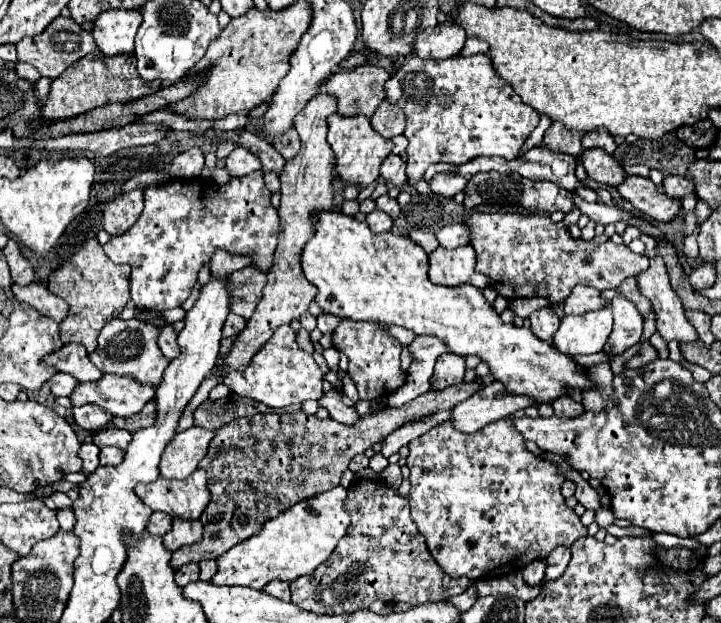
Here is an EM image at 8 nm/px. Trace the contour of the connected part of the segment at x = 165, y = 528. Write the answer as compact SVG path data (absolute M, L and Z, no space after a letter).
M153 512L151 518L149 518L149 524L147 524L147 532L151 536L165 536L171 528L171 522L173 518L165 512Z

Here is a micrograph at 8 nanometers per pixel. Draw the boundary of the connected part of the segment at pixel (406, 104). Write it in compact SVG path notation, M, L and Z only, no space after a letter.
M475 54L467 58L453 56L447 60L421 60L413 56L387 80L385 100L397 104L407 116L407 126L403 136L409 140L407 178L409 178L409 186L413 188L417 182L423 180L427 166L433 162L463 164L477 156L501 156L505 160L517 158L525 138L539 124L539 114L527 104L523 104L509 84L497 78L491 60L485 54Z

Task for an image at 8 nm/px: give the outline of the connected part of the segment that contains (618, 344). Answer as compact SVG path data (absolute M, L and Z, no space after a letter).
M615 298L611 302L611 310L613 310L613 316L615 316L615 324L613 324L613 332L611 332L603 350L609 356L615 356L615 354L621 354L627 348L635 346L641 340L643 316L625 298Z

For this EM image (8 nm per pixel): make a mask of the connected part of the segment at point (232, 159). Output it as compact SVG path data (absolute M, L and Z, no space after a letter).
M237 146L225 160L225 168L229 172L229 176L247 176L255 170L261 168L261 162L257 160L257 156L253 156L247 148Z

